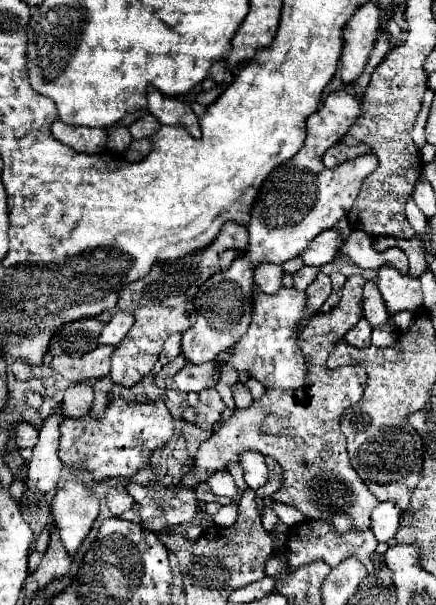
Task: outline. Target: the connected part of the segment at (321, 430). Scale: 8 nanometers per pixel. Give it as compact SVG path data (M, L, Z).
M362 275L348 277L342 287L342 297L340 297L338 305L334 309L330 309L328 313L316 313L308 321L308 325L304 327L302 351L306 353L306 359L310 361L310 377L306 377L306 387L302 387L302 389L266 389L262 399L254 401L248 409L242 409L242 411L236 409L234 415L220 425L218 433L212 433L212 437L200 445L200 449L196 453L196 463L192 467L194 469L192 475L184 477L178 487L194 487L202 481L208 481L208 477L214 471L226 469L226 465L230 461L238 461L242 451L252 449L252 451L260 451L262 455L272 457L282 467L282 487L272 497L264 499L264 503L262 503L262 515L264 516L262 522L264 529L270 535L275 534L280 540L286 540L289 531L289 526L272 511L274 501L290 505L290 507L302 511L310 519L326 519L334 525L334 529L338 533L346 533L348 529L368 529L370 527L370 513L380 501L368 491L368 487L362 483L358 473L352 469L348 453L346 453L346 437L340 431L340 415L344 413L344 409L348 409L350 405L354 405L362 399L362 393L366 387L366 371L360 369L360 365L344 365L334 371L330 371L324 365L330 349L334 349L334 345L354 327L354 323L358 323L362 319L364 281L366 279Z

